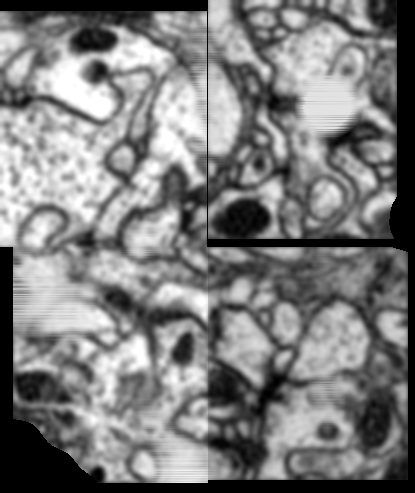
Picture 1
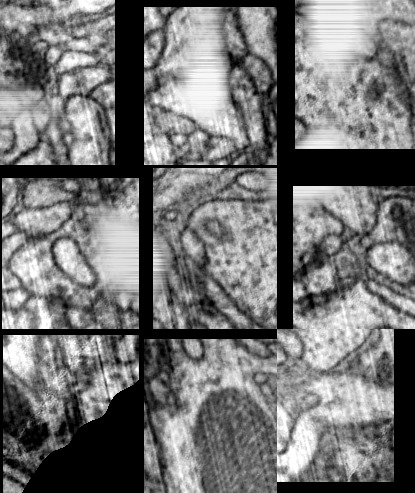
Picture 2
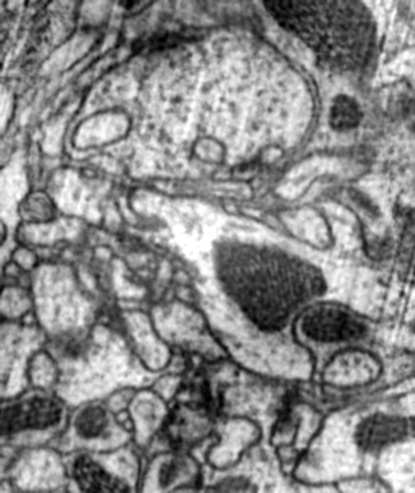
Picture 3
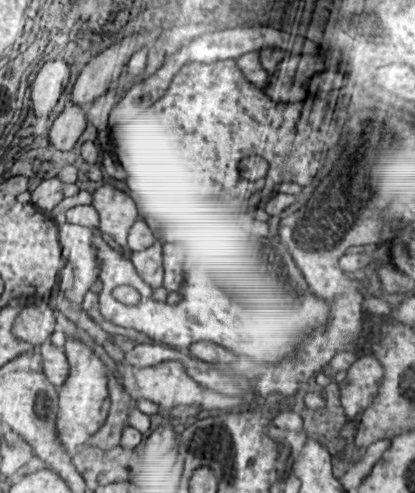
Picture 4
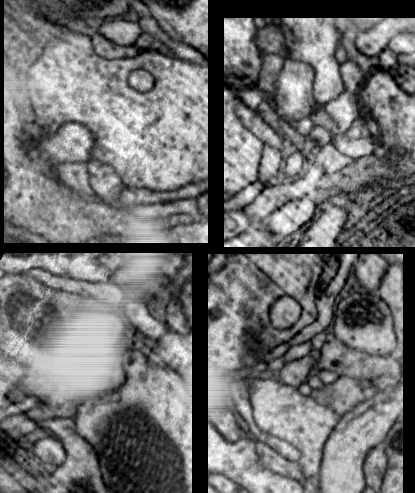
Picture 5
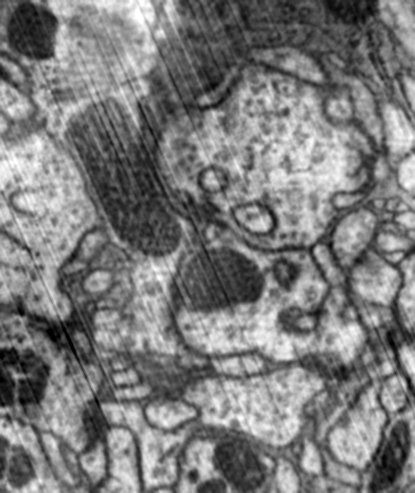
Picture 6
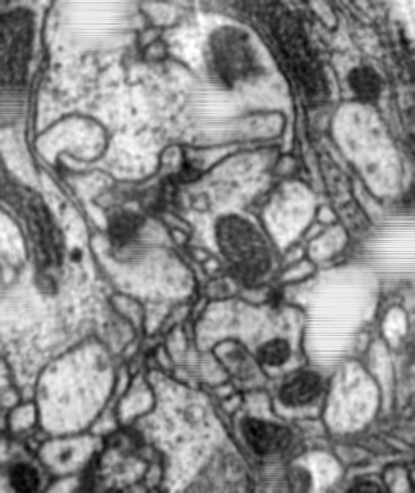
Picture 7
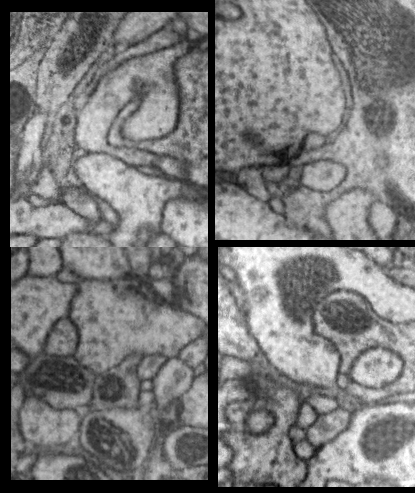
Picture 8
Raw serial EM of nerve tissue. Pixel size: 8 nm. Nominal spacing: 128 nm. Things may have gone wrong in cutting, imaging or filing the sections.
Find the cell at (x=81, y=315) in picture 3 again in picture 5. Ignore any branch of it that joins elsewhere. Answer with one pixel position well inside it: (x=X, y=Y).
(x=346, y=451)

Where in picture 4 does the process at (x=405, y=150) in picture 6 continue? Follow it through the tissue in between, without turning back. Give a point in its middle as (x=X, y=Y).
(x=94, y=79)

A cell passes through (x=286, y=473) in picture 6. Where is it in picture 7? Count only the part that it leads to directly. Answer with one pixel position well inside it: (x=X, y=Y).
(x=178, y=346)

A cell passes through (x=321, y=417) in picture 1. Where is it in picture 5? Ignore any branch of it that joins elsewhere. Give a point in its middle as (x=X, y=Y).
(x=281, y=411)

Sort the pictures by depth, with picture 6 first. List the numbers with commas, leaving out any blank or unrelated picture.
6, 4, 5, 2, 3, 8, 1, 7

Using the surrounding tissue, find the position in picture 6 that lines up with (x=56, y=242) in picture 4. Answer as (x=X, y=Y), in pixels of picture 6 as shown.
(x=405, y=270)

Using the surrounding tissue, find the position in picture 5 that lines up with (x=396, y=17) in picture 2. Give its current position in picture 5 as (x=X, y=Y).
(x=71, y=215)

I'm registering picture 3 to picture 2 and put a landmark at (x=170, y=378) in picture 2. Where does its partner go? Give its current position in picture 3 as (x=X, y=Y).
(x=157, y=263)

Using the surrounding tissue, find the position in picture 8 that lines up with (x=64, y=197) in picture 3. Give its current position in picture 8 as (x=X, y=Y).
(x=98, y=190)

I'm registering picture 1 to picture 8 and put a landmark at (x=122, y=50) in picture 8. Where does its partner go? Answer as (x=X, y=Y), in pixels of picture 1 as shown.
(x=66, y=37)

